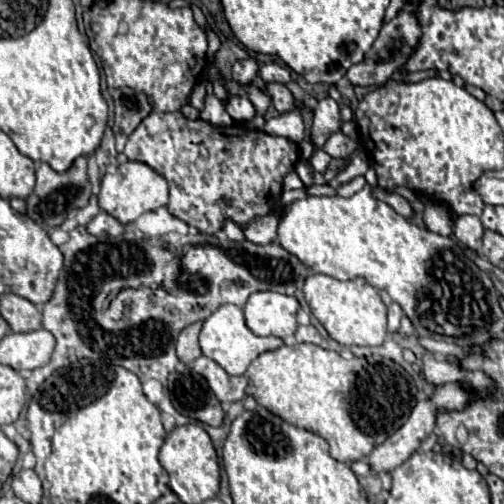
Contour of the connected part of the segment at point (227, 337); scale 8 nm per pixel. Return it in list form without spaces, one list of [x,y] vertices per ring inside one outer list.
[[[220,305],[204,323],[200,329],[200,349],[202,355],[216,361],[228,375],[244,375],[248,365],[264,351],[278,349],[282,345],[282,339],[278,337],[258,337],[254,335],[244,321],[244,311],[236,305]]]

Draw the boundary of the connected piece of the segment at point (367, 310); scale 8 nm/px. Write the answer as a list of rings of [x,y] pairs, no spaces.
[[[310,275],[304,285],[304,295],[312,309],[312,315],[340,345],[376,347],[386,341],[386,305],[382,303],[378,291],[372,285],[368,285],[362,277],[352,281],[338,281],[328,275]]]

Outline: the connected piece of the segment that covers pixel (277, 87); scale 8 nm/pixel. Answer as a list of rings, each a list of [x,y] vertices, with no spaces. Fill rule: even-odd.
[[[268,83],[268,93],[272,97],[272,105],[278,113],[290,113],[296,109],[296,101],[294,95],[290,93],[290,89],[286,85],[280,83]]]

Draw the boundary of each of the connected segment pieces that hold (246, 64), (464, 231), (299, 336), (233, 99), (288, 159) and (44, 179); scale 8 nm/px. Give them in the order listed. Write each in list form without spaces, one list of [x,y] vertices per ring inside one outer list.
[[[244,59],[244,61],[236,61],[232,65],[232,77],[240,83],[240,85],[246,85],[250,83],[258,73],[258,65],[254,59]]]
[[[462,215],[462,217],[456,217],[456,223],[454,223],[454,237],[470,247],[472,251],[480,253],[482,249],[482,235],[484,235],[484,227],[482,227],[482,221],[476,217],[476,215]]]
[[[308,325],[308,327],[298,327],[296,331],[296,341],[298,343],[316,343],[316,345],[322,345],[324,339],[320,337],[320,333],[314,329],[314,325]]]
[[[228,95],[224,107],[234,121],[250,121],[256,113],[254,105],[246,97],[240,97],[240,95]]]
[[[152,111],[128,137],[124,155],[142,161],[164,179],[168,177],[168,211],[198,233],[216,235],[226,219],[246,229],[252,219],[278,209],[284,175],[294,171],[300,149],[286,137],[268,135],[244,125],[214,127],[202,119],[186,119],[180,111]]]
[[[80,157],[74,161],[74,165],[66,173],[56,173],[50,165],[40,163],[36,169],[36,185],[34,191],[26,197],[26,215],[34,221],[44,223],[46,227],[58,227],[72,209],[72,195],[74,195],[74,207],[82,207],[88,203],[90,197],[90,183],[86,175],[86,157]]]

